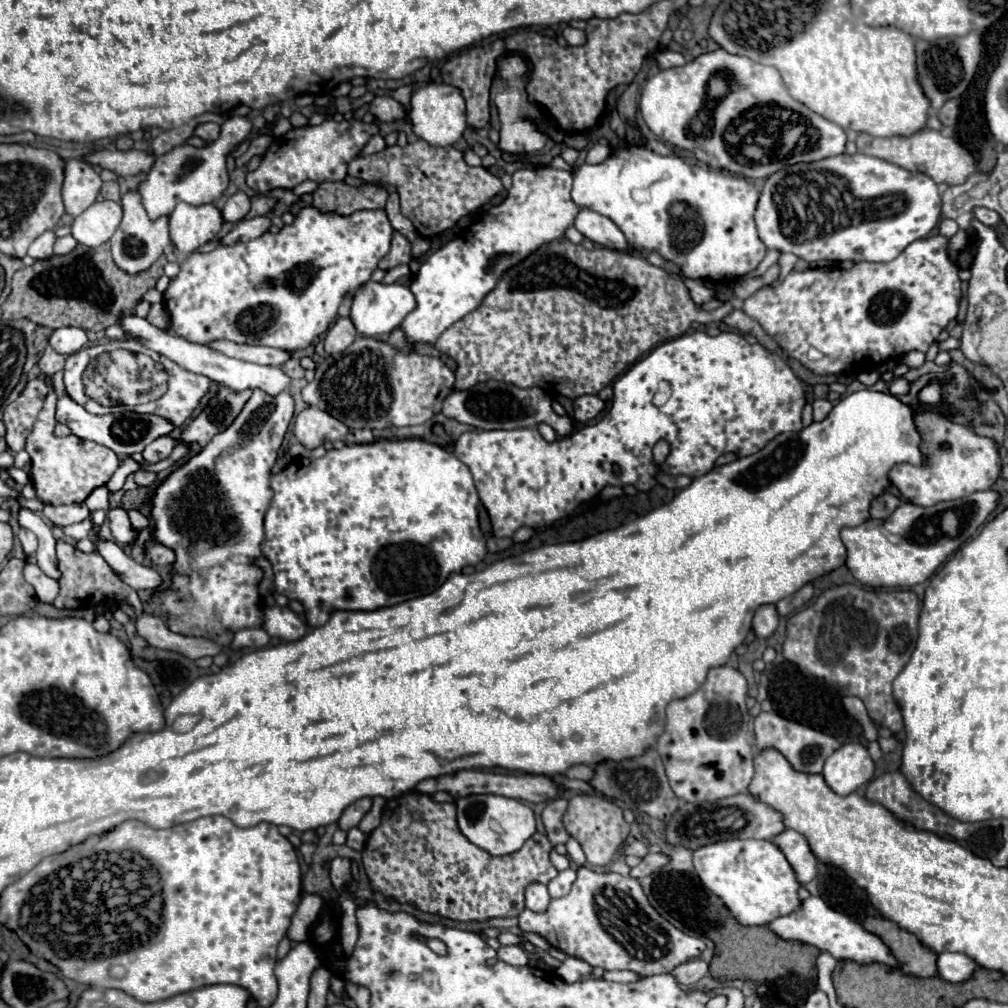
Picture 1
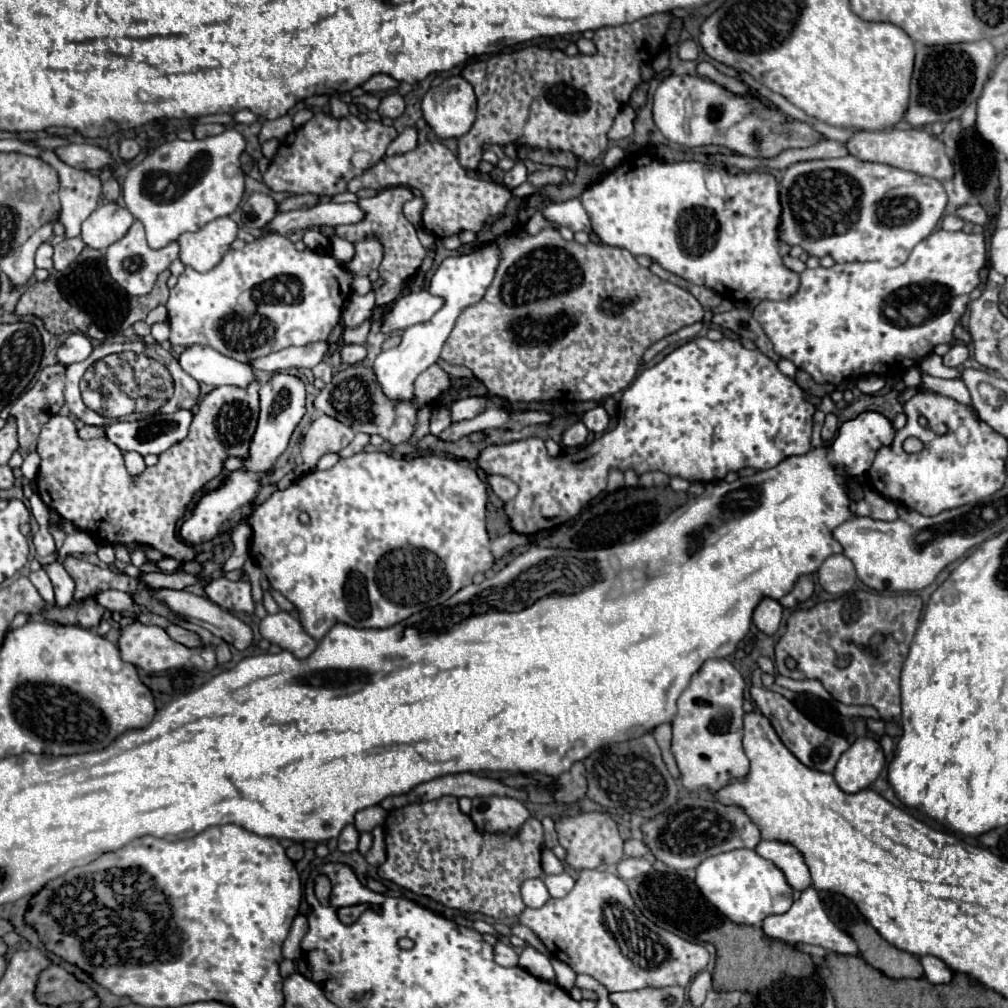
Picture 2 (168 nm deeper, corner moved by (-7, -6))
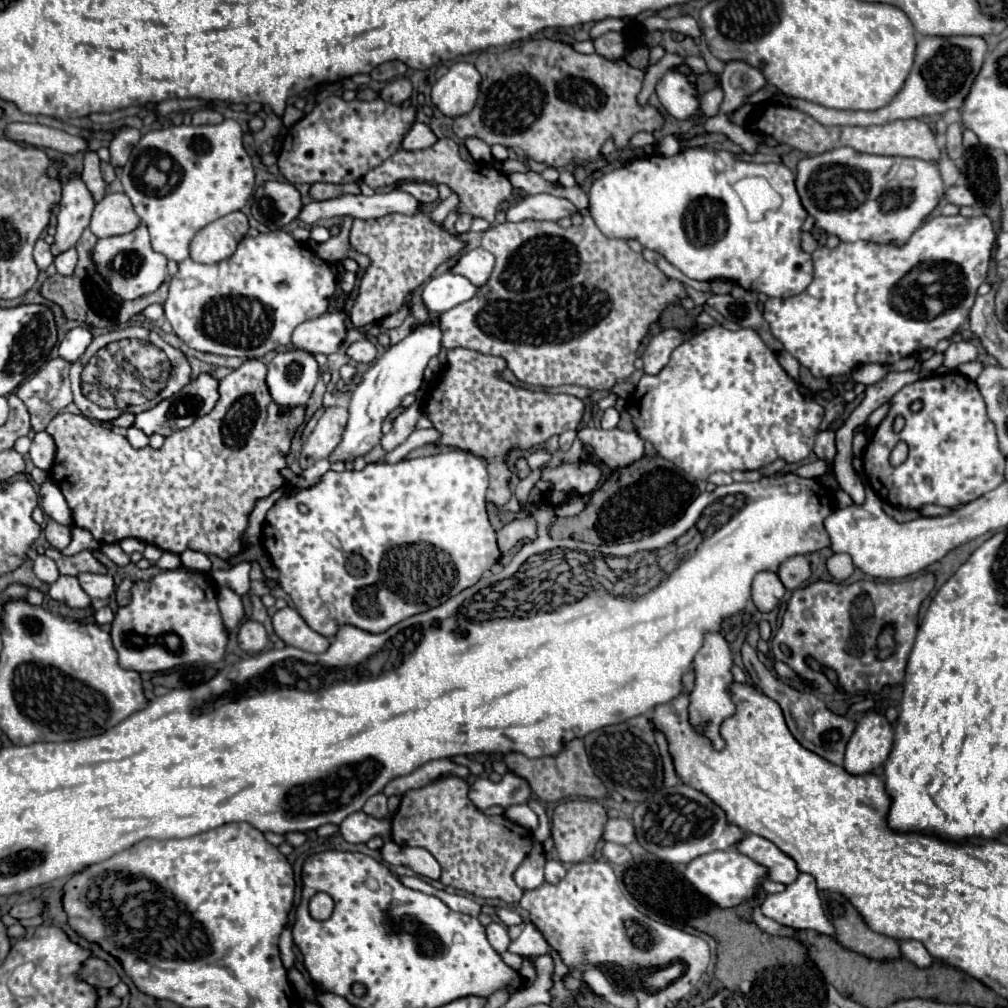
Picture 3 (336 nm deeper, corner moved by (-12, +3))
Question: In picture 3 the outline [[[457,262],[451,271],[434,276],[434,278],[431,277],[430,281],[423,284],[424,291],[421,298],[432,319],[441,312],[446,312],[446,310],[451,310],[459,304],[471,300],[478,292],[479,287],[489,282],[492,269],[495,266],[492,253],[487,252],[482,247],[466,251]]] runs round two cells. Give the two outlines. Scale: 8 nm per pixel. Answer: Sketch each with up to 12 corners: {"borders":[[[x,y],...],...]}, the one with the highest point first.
{"borders":[[[482,247],[468,250],[451,268],[475,286],[489,282],[495,261]],[[449,271],[423,284],[433,319],[471,300],[479,287]]]}

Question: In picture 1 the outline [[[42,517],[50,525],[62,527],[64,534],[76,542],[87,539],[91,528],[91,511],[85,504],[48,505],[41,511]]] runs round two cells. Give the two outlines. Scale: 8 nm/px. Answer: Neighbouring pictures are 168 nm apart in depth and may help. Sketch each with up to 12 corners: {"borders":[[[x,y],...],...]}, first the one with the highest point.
{"borders":[[[45,504],[48,524],[62,528],[91,518],[85,504]],[[91,520],[63,527],[64,534],[76,542],[87,539]]]}

